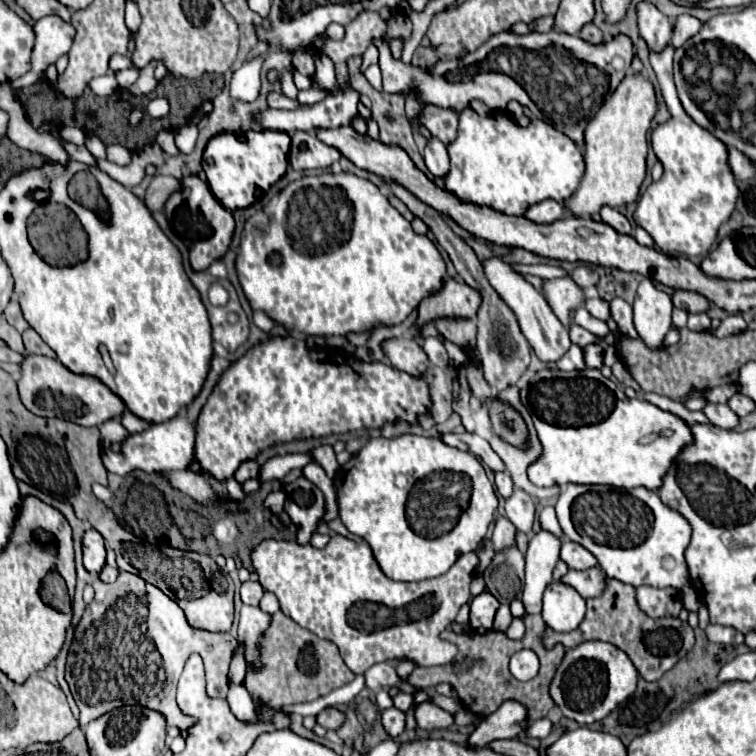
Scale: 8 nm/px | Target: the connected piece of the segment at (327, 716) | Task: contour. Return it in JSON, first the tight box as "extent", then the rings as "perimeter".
{"extent":[318,708,346,730],"perimeter":[[[326,708],[318,714],[318,724],[322,724],[324,728],[332,728],[332,730],[338,730],[344,724],[344,720],[346,720],[344,712],[336,708]]]}

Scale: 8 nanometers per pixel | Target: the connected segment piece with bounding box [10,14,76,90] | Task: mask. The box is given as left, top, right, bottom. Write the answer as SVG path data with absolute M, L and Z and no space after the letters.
M54 14L40 18L34 24L34 32L36 44L32 52L32 70L26 76L18 78L16 82L10 82L12 88L16 90L32 86L48 64L54 64L60 56L68 54L76 36L76 28L72 26L72 22L66 22Z

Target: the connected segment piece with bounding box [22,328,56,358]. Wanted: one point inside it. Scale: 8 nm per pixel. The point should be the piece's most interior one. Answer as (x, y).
(34, 344)

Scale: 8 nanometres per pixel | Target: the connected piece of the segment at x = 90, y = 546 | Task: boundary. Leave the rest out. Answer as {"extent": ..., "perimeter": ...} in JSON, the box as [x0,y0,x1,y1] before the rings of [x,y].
{"extent":[82,528,106,572],"perimeter":[[[88,528],[84,532],[82,552],[84,552],[84,568],[88,572],[100,572],[106,562],[106,548],[104,548],[104,540],[98,530]]]}

